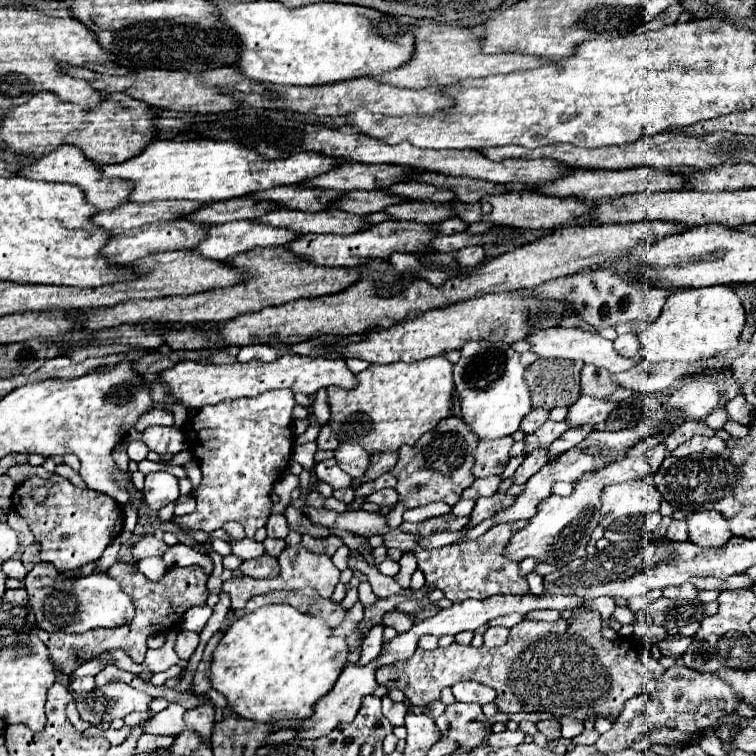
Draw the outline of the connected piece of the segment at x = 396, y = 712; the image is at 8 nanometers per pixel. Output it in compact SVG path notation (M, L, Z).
M384 694L382 696L382 712L392 722L392 726L402 726L404 724L404 716L406 716L406 704L392 702L388 698L388 694Z

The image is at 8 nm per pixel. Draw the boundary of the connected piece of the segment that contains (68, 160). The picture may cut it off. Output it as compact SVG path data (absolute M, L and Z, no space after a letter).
M62 144L60 148L36 158L30 164L24 164L24 168L20 168L18 172L24 178L32 178L32 180L44 180L44 182L66 182L66 184L74 184L78 188L82 188L82 192L86 194L86 200L92 202L92 206L96 206L98 210L112 210L116 206L120 206L128 194L132 184L128 184L128 180L118 180L118 178L106 178L102 174L96 172L96 164L90 162L88 158L84 158L84 154L68 144Z

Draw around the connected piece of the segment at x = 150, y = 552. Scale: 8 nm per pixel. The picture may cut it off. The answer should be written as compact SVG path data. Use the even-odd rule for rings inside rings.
M144 536L140 542L134 544L132 556L134 556L134 560L142 560L142 558L148 558L148 556L164 556L164 552L168 548L170 546L164 540L158 540L154 536Z

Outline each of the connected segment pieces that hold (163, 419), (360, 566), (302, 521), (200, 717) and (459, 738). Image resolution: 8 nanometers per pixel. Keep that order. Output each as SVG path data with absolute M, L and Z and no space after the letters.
M152 410L152 412L148 412L144 418L140 418L138 422L136 422L136 430L146 430L148 426L152 426L152 424L160 424L160 426L170 426L170 424L174 424L174 416L168 412L168 410Z
M350 554L348 562L352 562L352 570L360 570L368 578L368 582L372 584L372 590L378 598L390 598L394 594L400 594L400 584L394 578L380 574L374 564L366 564L360 554L358 556Z
M288 504L284 510L286 518L288 518L288 526L290 530L296 530L300 534L310 534L314 538L326 538L330 534L328 528L320 528L320 524L312 524L308 520L308 516L304 516L302 508L298 508L296 504Z
M188 688L188 692L198 696L198 698L204 698L204 702L200 706L192 708L192 710L186 710L184 722L186 722L188 728L192 728L204 740L208 740L210 734L212 734L212 724L214 724L214 706L212 706L212 702L208 700L206 694L196 694L196 692L192 692L192 688Z
M454 702L446 706L444 713L437 718L436 725L442 732L442 738L452 738L462 750L474 750L490 734L486 720L488 718L480 704Z

